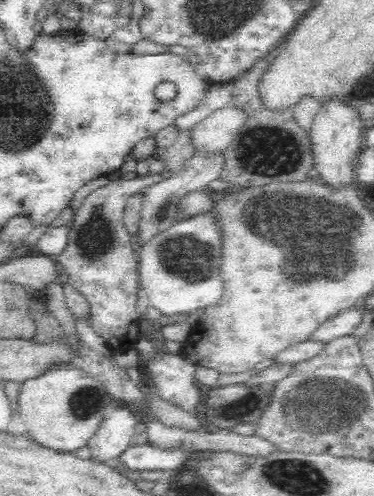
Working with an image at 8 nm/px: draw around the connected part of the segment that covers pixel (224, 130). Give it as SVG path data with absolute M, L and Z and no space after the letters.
M231 102L215 108L209 116L193 126L192 139L197 150L226 150L239 129L247 122L246 108Z

